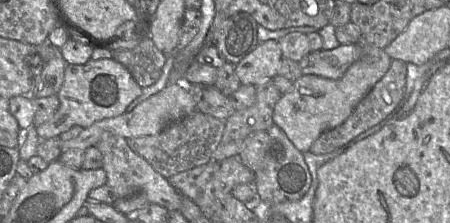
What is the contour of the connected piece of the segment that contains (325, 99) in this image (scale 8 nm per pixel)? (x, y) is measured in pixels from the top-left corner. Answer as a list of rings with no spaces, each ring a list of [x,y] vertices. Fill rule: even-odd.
[[[361,40],[362,55],[338,79],[317,75],[302,75],[292,88],[283,94],[274,107],[273,121],[302,153],[309,151],[313,142],[325,131],[341,125],[358,103],[388,71],[392,58],[373,44]]]

